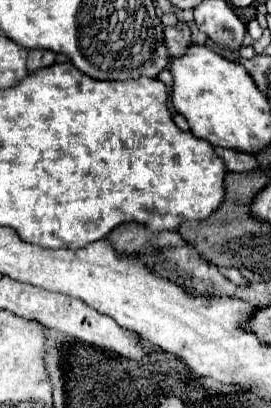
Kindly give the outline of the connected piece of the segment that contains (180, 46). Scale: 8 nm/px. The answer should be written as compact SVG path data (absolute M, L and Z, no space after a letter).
M179 22L173 28L165 30L165 42L169 48L171 58L179 58L187 52L187 48L191 46L191 28L187 22Z

